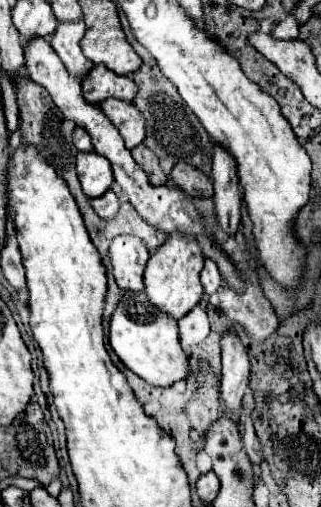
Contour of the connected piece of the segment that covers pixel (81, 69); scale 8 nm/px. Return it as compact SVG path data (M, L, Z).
M84 22L60 24L56 34L54 34L54 40L52 40L52 48L60 56L62 64L66 66L70 76L74 76L80 82L84 80L84 76L94 66L80 50L80 40L84 36L84 30L86 30Z

